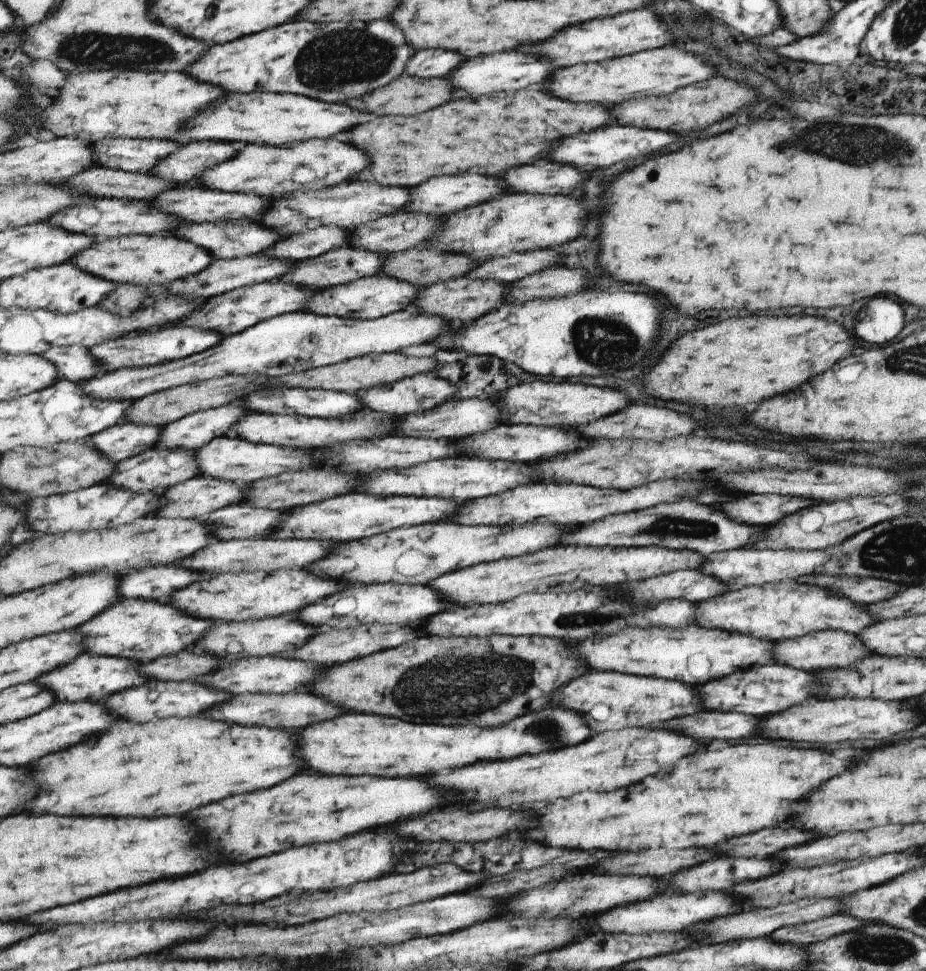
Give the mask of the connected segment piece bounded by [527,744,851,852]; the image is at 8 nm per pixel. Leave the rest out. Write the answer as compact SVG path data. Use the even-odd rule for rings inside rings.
M729 744L721 750L703 750L701 756L683 760L671 776L649 776L641 780L641 784L631 784L629 788L607 794L581 792L569 800L537 802L535 808L543 816L543 822L531 828L527 836L547 846L579 850L599 848L635 852L659 846L705 848L733 836L751 834L755 828L761 830L783 824L787 816L797 812L797 804L803 800L803 794L825 784L829 778L839 776L849 762L849 758L839 760L811 748Z

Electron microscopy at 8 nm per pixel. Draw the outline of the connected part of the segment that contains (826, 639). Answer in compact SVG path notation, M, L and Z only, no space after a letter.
M817 630L817 632L809 632L809 634L813 634L813 636L805 634L797 636L797 638L779 640L771 648L775 664L790 666L795 670L803 670L803 672L815 672L823 668L849 668L857 660L870 655L869 650L861 644L861 640L857 636L843 630Z

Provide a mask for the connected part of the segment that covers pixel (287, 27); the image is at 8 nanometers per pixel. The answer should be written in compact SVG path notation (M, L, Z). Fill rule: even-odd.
M293 19L225 44L205 48L203 56L191 62L185 72L195 76L197 80L205 80L205 84L211 82L211 86L219 86L224 93L291 93L326 103L343 103L351 98L361 98L363 94L389 84L393 78L403 73L405 62L413 56L414 51L405 42L401 30L391 24L389 19L372 20L368 23L333 21L327 24Z

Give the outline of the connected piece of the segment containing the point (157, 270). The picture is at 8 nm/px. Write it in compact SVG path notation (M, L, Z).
M117 236L96 241L87 250L69 258L69 264L77 266L81 272L103 278L107 282L118 284L145 284L152 286L169 286L173 280L193 276L205 270L211 263L211 255L203 248L193 246L191 242L169 236Z

